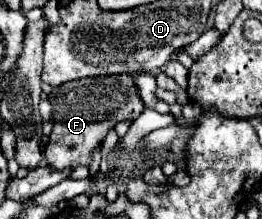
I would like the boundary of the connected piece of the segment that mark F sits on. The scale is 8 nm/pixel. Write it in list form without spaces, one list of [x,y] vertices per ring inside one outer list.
[[[111,74],[103,78],[81,78],[57,86],[49,94],[53,106],[53,132],[43,148],[45,160],[55,170],[91,166],[91,158],[101,140],[111,132],[121,120],[135,120],[145,104],[139,96],[133,74]]]

